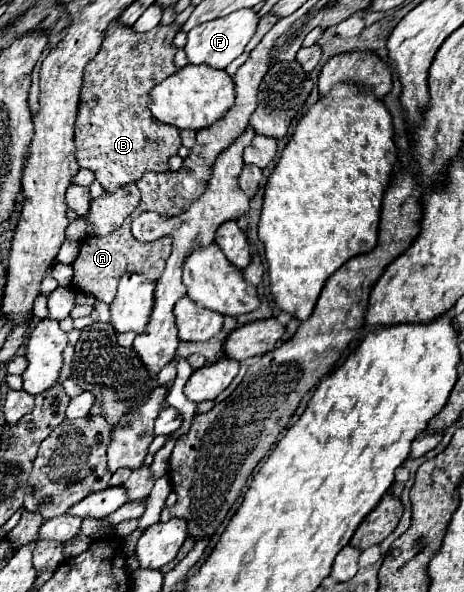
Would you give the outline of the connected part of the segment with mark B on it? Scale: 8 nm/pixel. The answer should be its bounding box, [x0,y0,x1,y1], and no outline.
[74,20,182,192]

